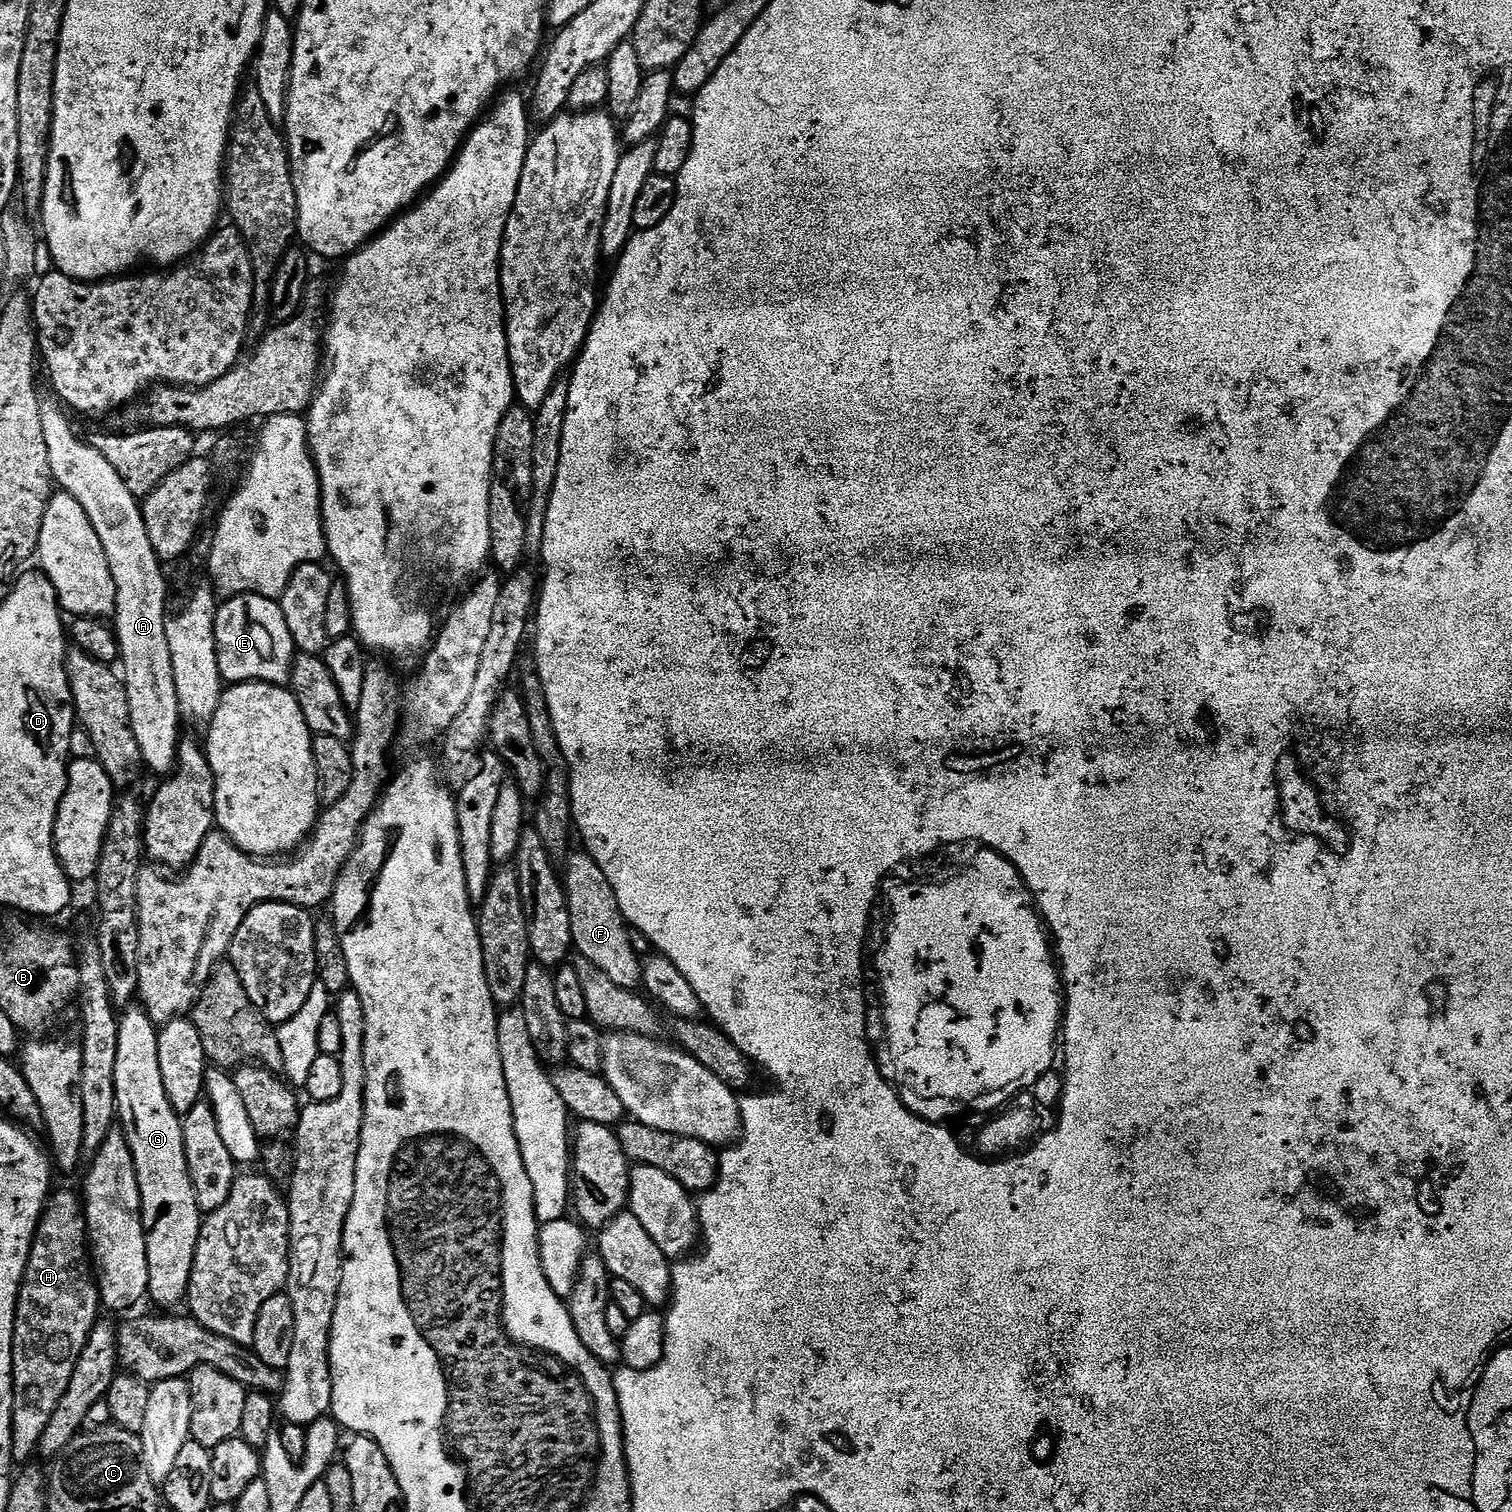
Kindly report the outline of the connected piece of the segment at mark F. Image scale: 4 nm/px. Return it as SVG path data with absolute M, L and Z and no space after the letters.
M586 850L579 851L573 851L567 857L568 869L562 872L575 951L602 970L610 982L623 988L639 989L642 984L642 956L634 950L634 946L630 946L630 925L618 906L614 886L610 886L595 858Z

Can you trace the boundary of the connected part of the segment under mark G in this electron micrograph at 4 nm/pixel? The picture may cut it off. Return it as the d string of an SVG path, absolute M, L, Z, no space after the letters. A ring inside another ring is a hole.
M132 1006L119 1017L118 1062L114 1066L116 1115L138 1174L140 1213L146 1234L146 1258L150 1270L148 1296L156 1304L176 1304L188 1295L188 1283L194 1266L194 1254L200 1237L202 1213L196 1205L194 1186L186 1166L186 1150L182 1142L182 1120L170 1106L166 1086L162 1086L162 1070L158 1066L158 1028L143 1007Z

